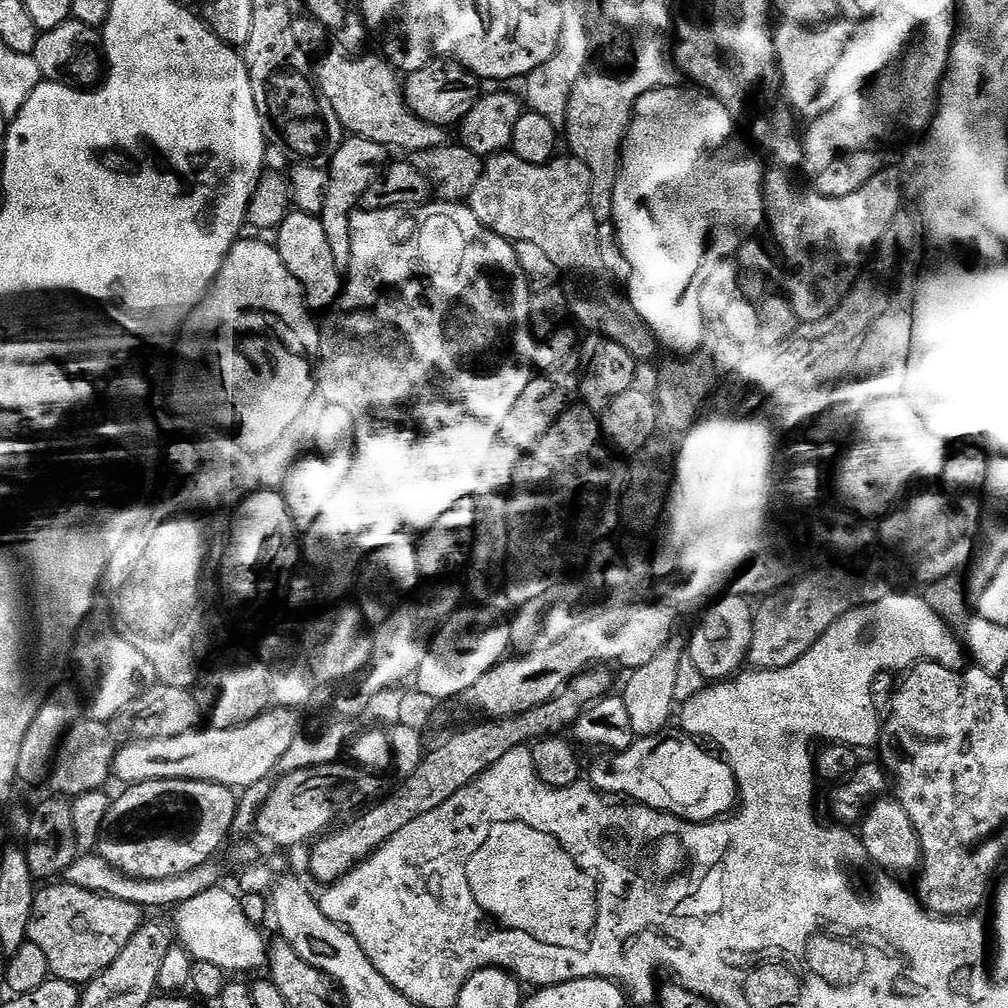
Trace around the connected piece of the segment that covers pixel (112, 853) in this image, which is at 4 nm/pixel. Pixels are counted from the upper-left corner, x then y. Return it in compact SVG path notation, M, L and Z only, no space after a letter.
M171 780L125 792L117 799L106 846L100 849L98 855L124 876L157 880L186 874L213 859L222 834L232 828L237 799L237 789L220 780Z

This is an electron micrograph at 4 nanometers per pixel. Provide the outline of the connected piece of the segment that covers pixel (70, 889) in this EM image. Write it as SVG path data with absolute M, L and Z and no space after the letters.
M52 882L36 893L27 943L46 954L46 966L55 979L83 986L126 950L126 942L134 938L145 920L145 913L134 902L99 896L67 882Z

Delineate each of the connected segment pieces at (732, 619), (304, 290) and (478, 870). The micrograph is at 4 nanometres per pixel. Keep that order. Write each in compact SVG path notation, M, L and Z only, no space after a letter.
M712 596L704 605L699 605L694 614L690 630L690 650L688 659L691 667L696 667L704 676L720 678L723 672L732 672L738 658L746 650L750 634L753 605L742 596Z
M292 208L286 214L280 229L274 234L274 247L282 262L282 270L286 270L290 282L294 282L302 310L313 322L320 321L326 310L334 306L334 298L340 289L338 268L332 265L334 254L328 245L328 232L329 229L320 221L319 216Z
M492 820L492 824L488 824L488 828L484 828L484 836L476 836L476 844L472 844L472 848L468 851L472 854L466 866L466 878L470 882L470 890L472 896L476 900L475 907L481 909L488 916L493 916L497 920L500 928L513 928L520 930L522 934L530 934L530 938L538 938L538 942L542 942L551 948L574 948L579 949L580 944L587 936L593 935L596 927L596 898L598 889L595 879L585 869L579 868L574 862L574 858L570 854L565 854L564 850L556 850L554 848L554 840L552 838L530 838L532 830L519 824L517 820Z

